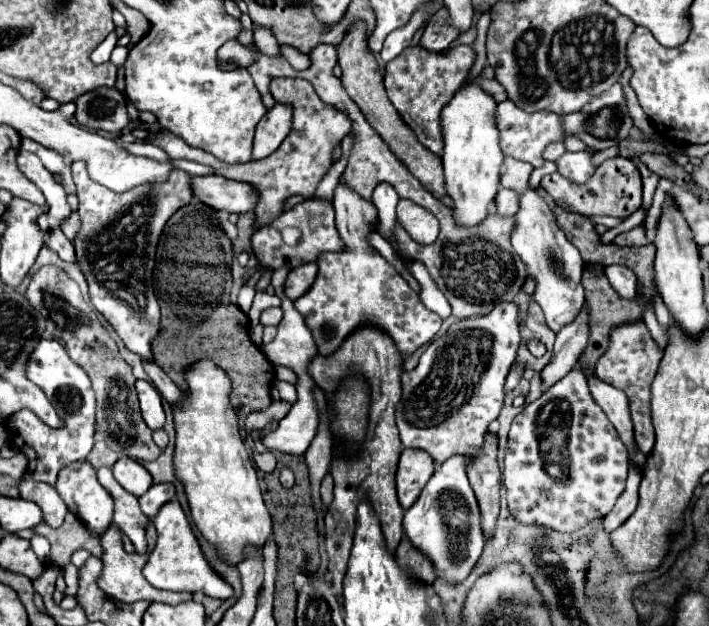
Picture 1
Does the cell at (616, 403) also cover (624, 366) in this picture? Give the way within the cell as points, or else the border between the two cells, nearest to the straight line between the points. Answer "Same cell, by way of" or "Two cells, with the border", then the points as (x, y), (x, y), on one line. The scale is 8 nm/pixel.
Two cells, with the border (593, 370), (602, 381), (613, 385), (616, 389), (621, 389), (626, 394), (633, 421), (634, 442), (637, 448), (646, 456)

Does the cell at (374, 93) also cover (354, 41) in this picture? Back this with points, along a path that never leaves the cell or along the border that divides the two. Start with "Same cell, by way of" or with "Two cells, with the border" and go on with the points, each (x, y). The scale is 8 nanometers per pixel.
Same cell, by way of (364, 68)

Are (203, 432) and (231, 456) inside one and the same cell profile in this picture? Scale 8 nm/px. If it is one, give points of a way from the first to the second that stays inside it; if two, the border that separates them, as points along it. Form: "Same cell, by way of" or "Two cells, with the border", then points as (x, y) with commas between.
Same cell, by way of (228, 440)

